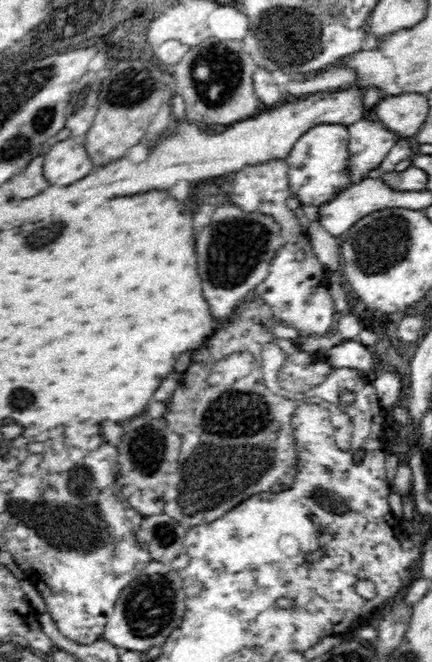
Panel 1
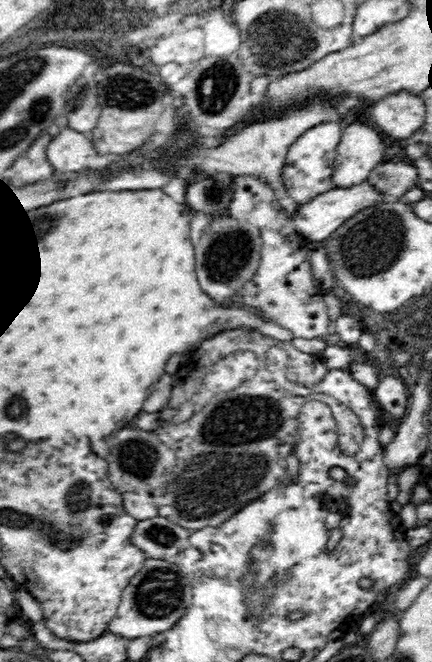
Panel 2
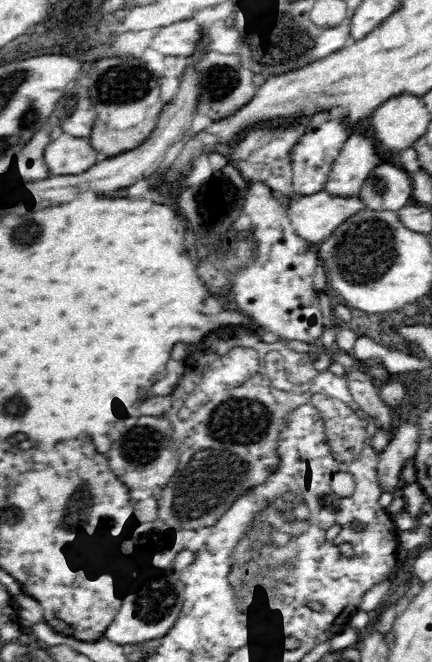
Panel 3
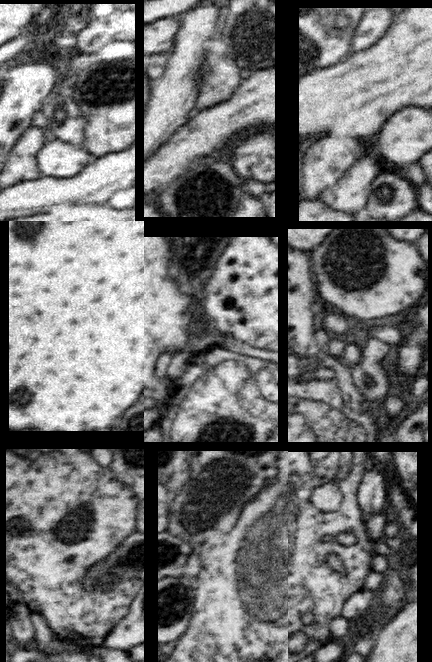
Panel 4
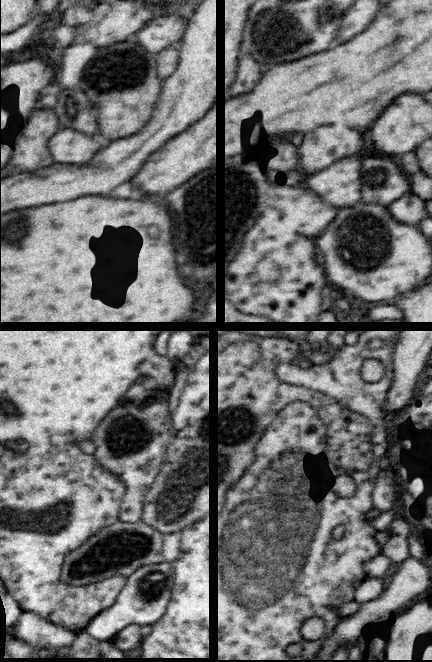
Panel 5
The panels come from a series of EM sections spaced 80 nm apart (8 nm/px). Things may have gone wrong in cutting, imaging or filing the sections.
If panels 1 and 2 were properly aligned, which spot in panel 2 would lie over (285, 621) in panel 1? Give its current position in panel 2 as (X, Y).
(286, 634)

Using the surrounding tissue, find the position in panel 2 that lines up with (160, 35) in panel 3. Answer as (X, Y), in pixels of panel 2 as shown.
(161, 45)

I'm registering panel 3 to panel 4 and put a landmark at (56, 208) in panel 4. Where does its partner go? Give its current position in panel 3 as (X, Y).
(66, 204)

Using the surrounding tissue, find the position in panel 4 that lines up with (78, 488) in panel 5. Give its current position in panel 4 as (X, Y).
(90, 499)

